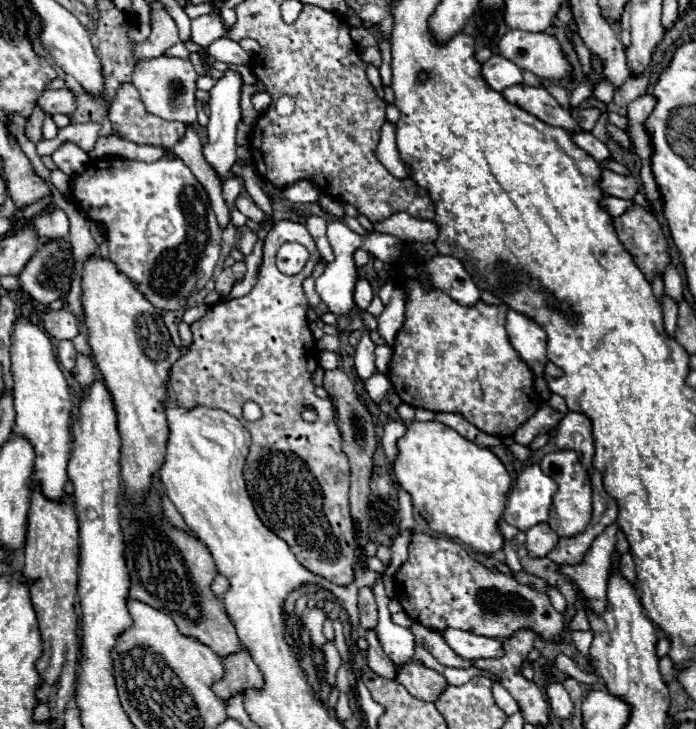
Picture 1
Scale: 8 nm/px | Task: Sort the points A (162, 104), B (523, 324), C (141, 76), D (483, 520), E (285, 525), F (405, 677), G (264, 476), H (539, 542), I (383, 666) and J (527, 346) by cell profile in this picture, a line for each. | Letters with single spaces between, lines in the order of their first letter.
A C
B J
D
E G
F
H
I

